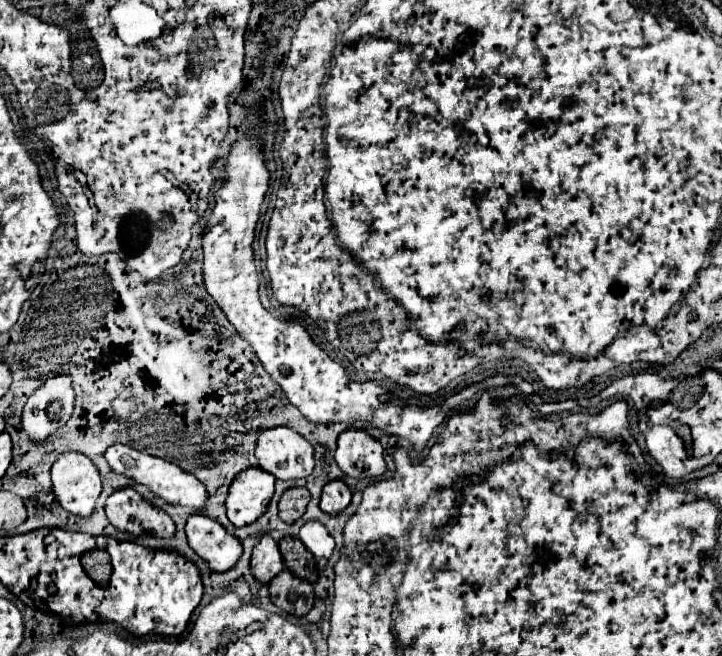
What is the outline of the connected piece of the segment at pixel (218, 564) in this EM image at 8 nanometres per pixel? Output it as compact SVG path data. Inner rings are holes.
M192 514L186 524L190 548L204 558L214 572L230 570L242 556L242 544L224 526L204 514Z

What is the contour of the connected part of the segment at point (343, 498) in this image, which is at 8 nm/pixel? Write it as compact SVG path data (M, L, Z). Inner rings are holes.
M334 480L334 482L324 486L320 508L326 514L338 514L350 504L350 498L352 498L352 492L344 484L344 480Z

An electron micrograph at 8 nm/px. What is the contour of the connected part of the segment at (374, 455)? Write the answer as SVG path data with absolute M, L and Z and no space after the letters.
M346 428L338 436L336 462L346 476L368 478L386 472L382 444L360 428Z

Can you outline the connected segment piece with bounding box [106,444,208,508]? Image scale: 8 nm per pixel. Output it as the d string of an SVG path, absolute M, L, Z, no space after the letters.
M114 444L106 450L106 460L112 466L114 472L118 474L126 474L130 476L136 484L148 486L158 498L174 504L174 506L188 506L188 508L202 508L206 504L206 488L202 486L202 482L192 476L190 472L184 472L180 466L176 466L174 462L150 456L146 452L134 450L132 446L126 444Z

